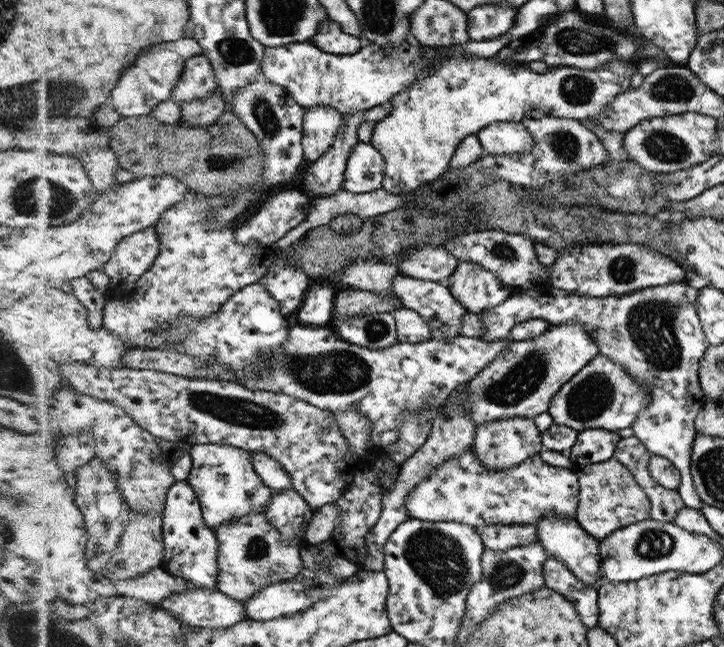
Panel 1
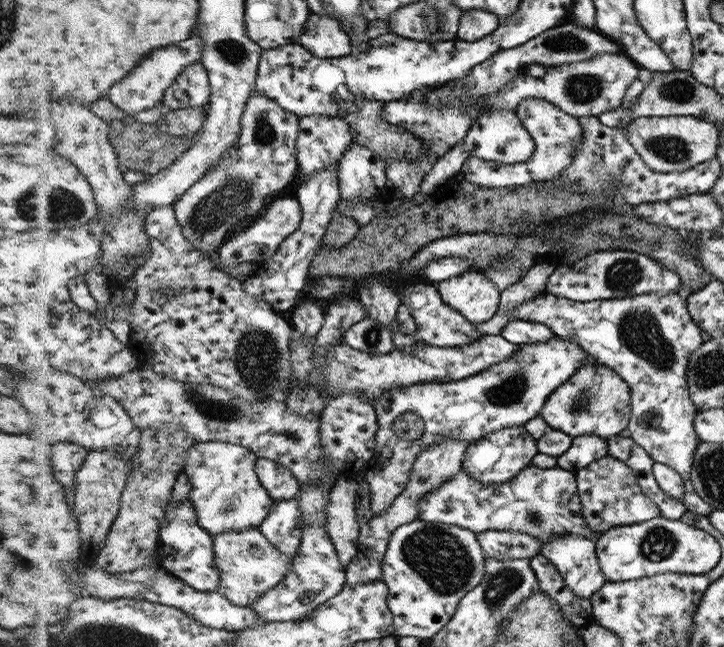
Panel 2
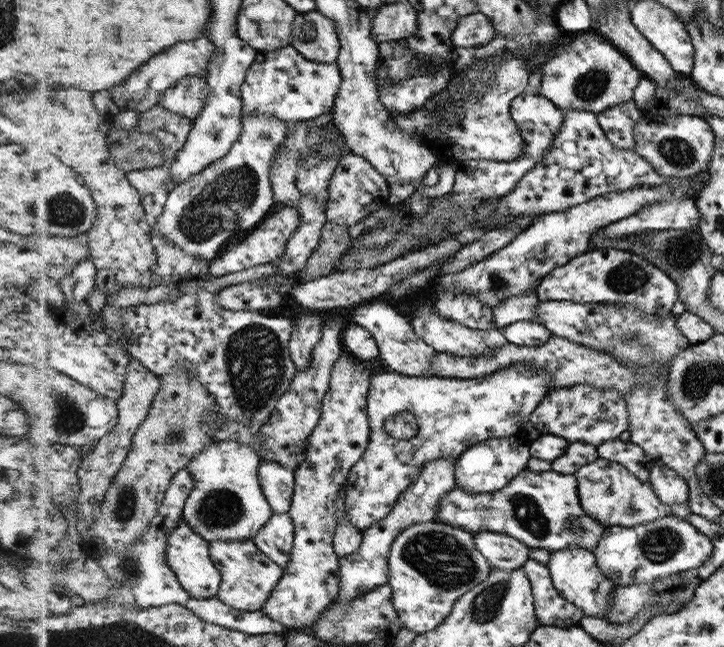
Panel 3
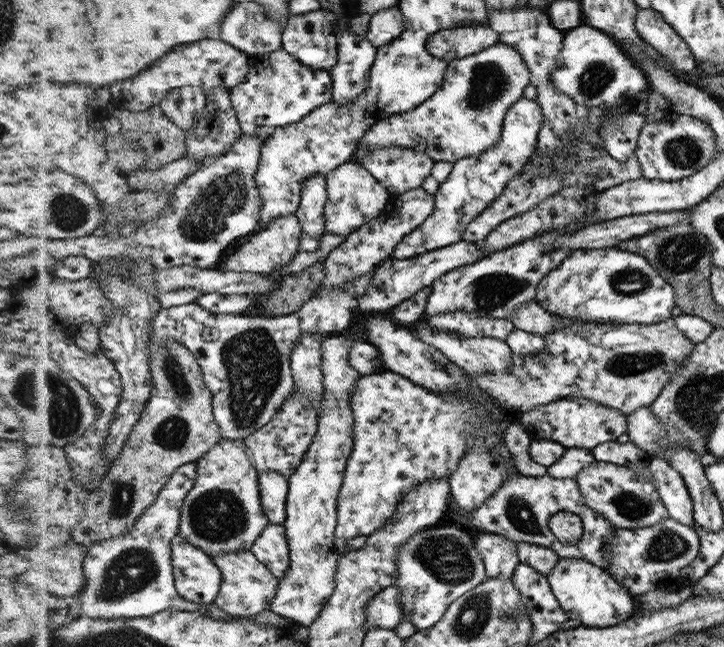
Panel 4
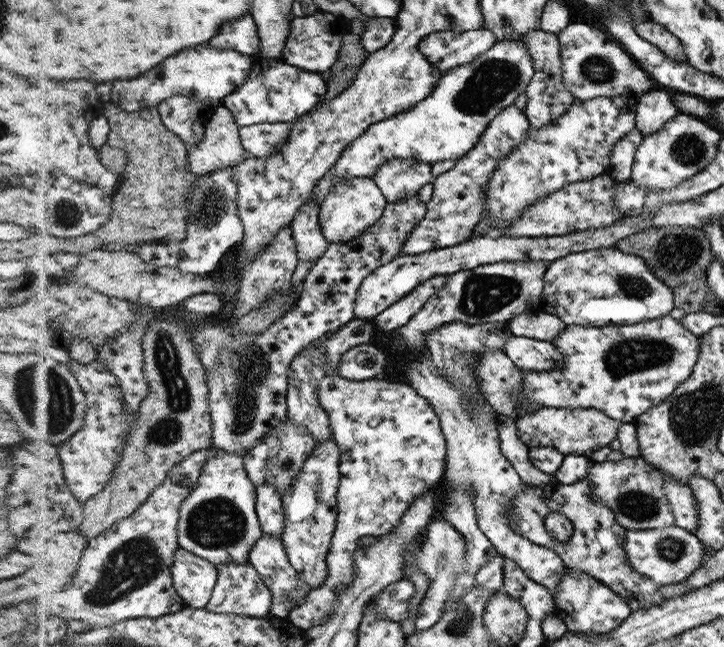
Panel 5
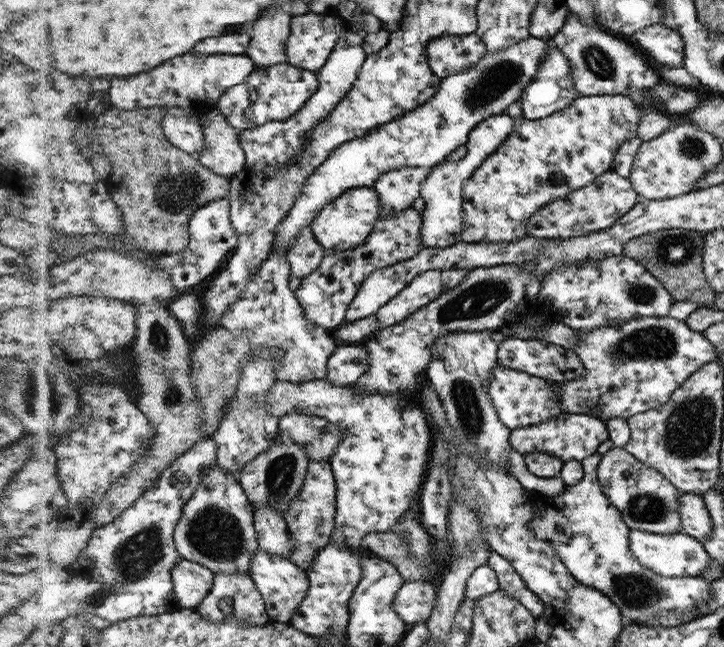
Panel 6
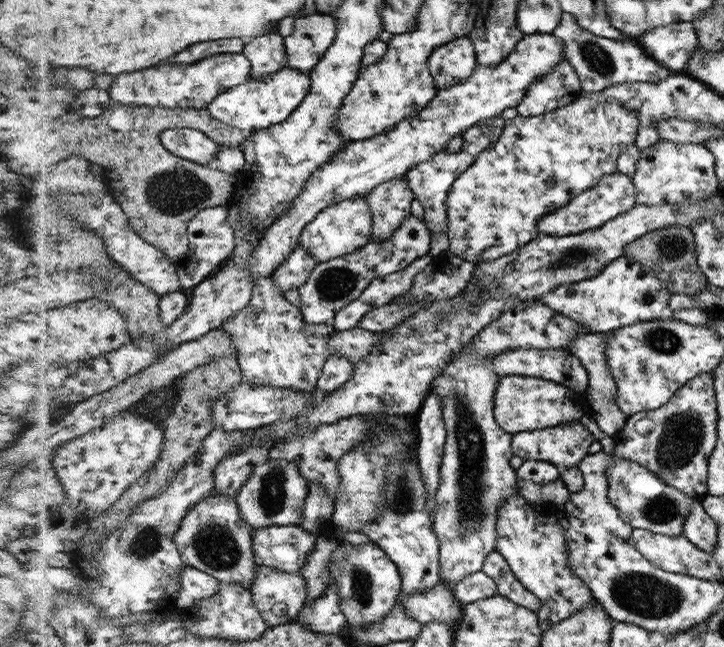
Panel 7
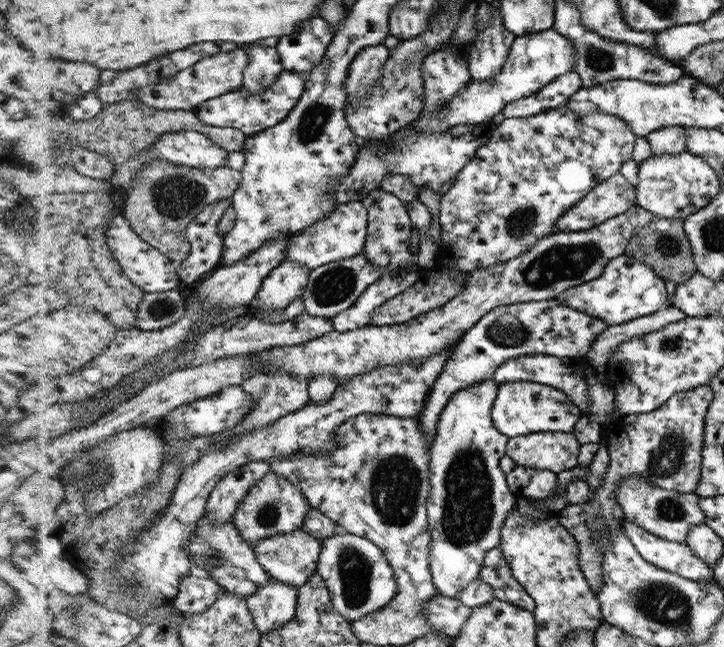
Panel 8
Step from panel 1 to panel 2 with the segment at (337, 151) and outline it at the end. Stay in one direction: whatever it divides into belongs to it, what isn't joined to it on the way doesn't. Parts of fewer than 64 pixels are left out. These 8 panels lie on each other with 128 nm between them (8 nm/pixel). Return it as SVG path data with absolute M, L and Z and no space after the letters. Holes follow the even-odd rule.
M337 165L315 172L304 184L300 184L294 197L301 206L299 227L286 238L280 250L266 263L267 269L263 273L243 282L247 292L262 296L280 312L292 309L294 306L292 302L300 302L300 298L303 298L302 290L308 285L308 268L311 267L313 256L322 245L328 224L333 218L337 204L341 201Z

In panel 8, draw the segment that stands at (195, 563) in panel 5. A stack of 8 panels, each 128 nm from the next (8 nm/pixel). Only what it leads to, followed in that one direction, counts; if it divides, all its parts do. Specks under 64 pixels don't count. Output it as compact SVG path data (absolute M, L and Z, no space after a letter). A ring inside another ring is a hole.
M190 575L183 580L181 594L175 603L185 613L206 612L219 600L222 590L224 588L212 576L198 578Z

